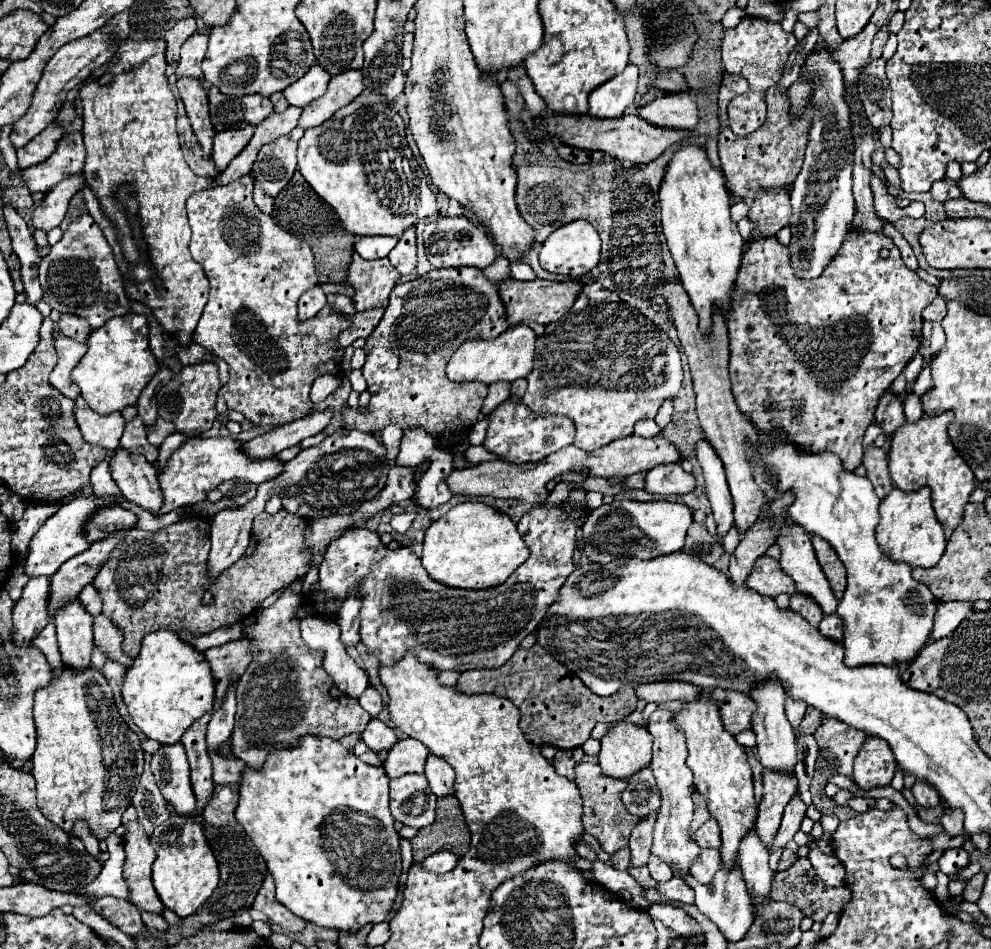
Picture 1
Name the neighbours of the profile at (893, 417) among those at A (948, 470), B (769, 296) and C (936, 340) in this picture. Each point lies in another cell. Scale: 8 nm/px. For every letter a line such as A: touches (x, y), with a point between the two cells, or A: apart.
A: touches (896, 430)
B: touches (877, 403)
C: apart

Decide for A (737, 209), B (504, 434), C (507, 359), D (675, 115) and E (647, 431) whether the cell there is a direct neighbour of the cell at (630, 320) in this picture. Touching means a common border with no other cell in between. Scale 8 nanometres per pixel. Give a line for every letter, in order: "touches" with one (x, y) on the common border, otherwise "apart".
A: apart
B: touches (551, 414)
C: touches (533, 357)
D: apart
E: touches (638, 420)

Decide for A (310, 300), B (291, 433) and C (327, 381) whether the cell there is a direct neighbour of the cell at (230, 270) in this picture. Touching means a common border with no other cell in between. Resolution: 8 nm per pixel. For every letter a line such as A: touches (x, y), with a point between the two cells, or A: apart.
A: touches (298, 302)
B: touches (292, 421)
C: touches (316, 378)

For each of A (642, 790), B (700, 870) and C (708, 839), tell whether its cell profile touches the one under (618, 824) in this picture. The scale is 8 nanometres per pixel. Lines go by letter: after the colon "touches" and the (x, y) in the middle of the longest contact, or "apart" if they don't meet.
A: touches (626, 806)
B: apart
C: apart

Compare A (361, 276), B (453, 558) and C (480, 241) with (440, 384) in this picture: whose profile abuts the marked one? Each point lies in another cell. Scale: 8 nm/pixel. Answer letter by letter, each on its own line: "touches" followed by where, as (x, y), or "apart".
A: touches (389, 295)
B: apart
C: touches (459, 267)

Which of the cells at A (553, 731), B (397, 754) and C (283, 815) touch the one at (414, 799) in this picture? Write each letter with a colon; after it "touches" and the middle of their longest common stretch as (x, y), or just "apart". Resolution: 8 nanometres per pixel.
A: apart
B: touches (407, 773)
C: touches (389, 801)

